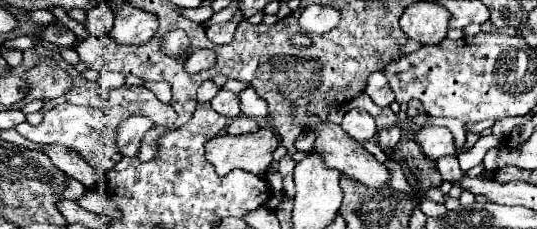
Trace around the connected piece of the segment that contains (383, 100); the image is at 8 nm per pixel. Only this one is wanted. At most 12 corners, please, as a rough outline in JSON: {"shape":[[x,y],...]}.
{"shape":[[383,71],[367,79],[367,93],[379,107],[395,101]]}

